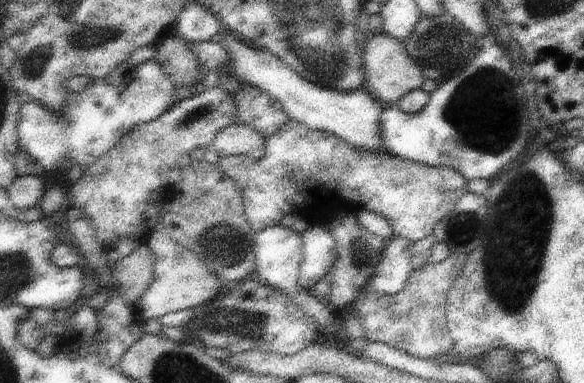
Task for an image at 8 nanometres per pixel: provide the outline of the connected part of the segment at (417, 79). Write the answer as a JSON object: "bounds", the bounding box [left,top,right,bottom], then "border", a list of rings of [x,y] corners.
{"bounds":[362,31,426,107],"border":[[[384,31],[369,33],[366,41],[362,49],[365,80],[367,80],[365,89],[374,99],[386,107],[399,102],[408,92],[421,88],[426,78],[417,62],[407,52],[404,42],[399,42],[397,38],[389,36]]]}

